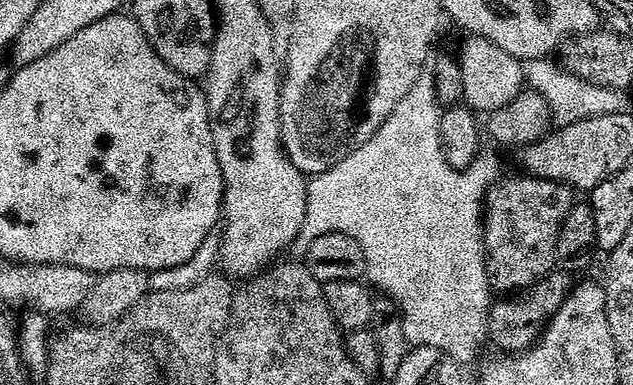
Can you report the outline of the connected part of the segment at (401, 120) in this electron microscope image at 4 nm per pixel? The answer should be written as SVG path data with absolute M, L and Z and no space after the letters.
M427 66L369 142L309 181L308 210L296 248L304 254L316 238L333 232L356 238L360 250L364 250L369 283L398 303L411 345L434 347L457 362L464 362L472 359L488 340L486 320L490 316L492 289L486 282L484 205L490 185L500 173L497 158L489 154L479 156L471 168L462 172L448 166L442 153L439 115L436 78L433 67Z

